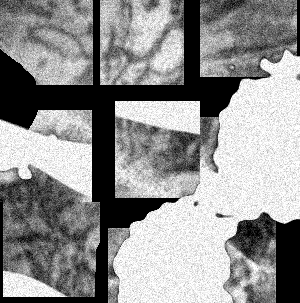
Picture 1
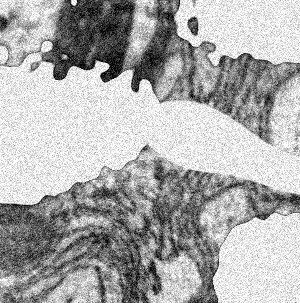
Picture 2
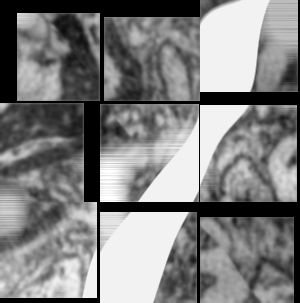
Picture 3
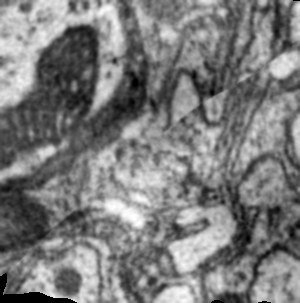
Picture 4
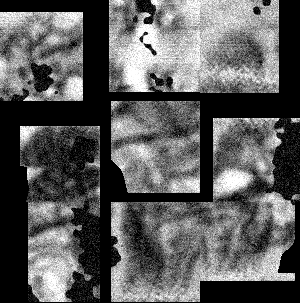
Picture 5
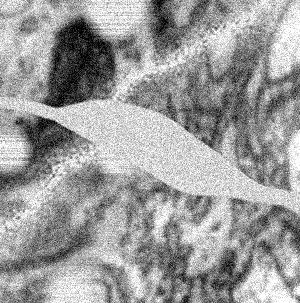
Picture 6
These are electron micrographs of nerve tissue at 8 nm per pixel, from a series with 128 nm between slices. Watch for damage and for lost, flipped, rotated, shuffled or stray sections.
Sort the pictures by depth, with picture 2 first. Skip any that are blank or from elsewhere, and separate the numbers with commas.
2, 4, 3, 6, 5, 1

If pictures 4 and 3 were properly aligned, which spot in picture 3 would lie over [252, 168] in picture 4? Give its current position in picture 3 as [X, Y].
[226, 169]

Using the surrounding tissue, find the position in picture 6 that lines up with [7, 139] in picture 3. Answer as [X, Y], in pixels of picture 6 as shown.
[38, 151]

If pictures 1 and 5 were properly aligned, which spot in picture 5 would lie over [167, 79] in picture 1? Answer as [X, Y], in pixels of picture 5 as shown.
[74, 43]

